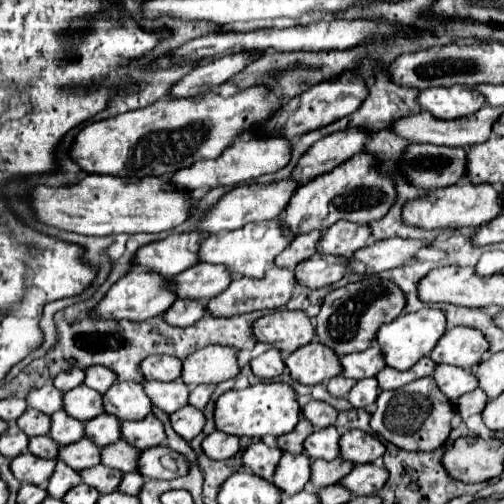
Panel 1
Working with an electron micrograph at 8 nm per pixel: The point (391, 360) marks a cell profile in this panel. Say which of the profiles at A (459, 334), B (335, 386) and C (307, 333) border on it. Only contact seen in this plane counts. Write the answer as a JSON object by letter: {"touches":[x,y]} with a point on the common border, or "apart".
{"A":{"touches":[436,342]},"B":"apart","C":"apart"}

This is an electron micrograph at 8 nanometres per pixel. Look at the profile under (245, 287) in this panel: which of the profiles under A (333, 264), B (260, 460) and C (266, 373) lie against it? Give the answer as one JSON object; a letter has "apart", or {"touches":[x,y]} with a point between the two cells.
{"A":{"touches":[293,277]},"B":"apart","C":"apart"}

